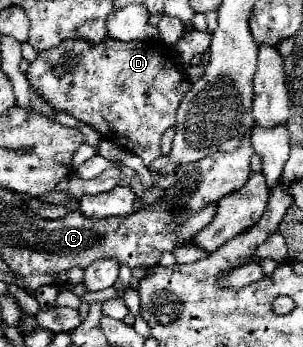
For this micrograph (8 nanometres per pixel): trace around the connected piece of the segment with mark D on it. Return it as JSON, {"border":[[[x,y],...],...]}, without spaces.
{"border":[[[76,38],[40,52],[26,78],[52,108],[66,110],[76,120],[94,126],[106,140],[128,140],[116,144],[138,154],[150,166],[162,154],[160,138],[176,124],[176,108],[192,86],[184,68],[172,58],[172,48],[162,40],[156,40],[154,46],[152,42],[118,42],[114,38],[92,44]]]}

